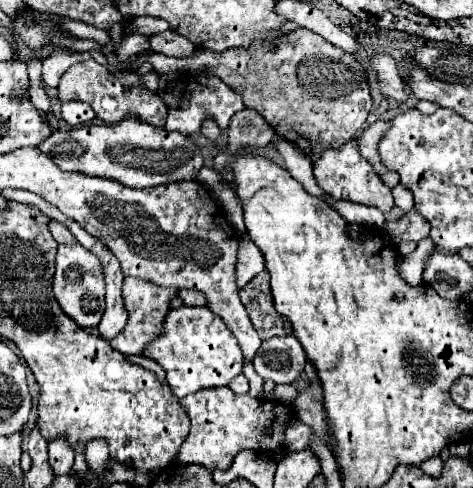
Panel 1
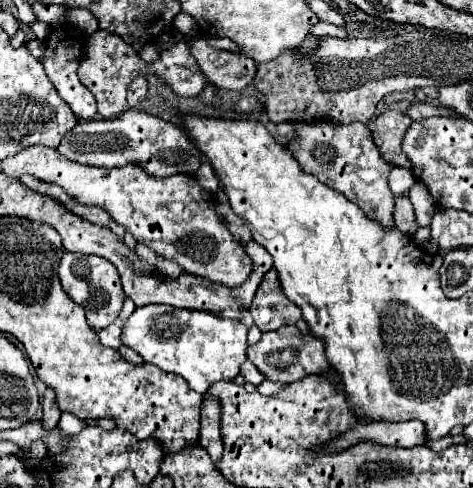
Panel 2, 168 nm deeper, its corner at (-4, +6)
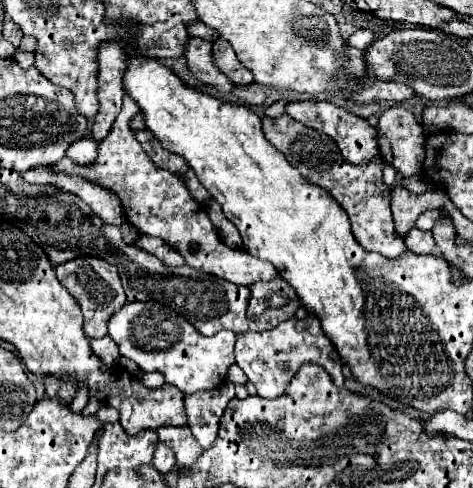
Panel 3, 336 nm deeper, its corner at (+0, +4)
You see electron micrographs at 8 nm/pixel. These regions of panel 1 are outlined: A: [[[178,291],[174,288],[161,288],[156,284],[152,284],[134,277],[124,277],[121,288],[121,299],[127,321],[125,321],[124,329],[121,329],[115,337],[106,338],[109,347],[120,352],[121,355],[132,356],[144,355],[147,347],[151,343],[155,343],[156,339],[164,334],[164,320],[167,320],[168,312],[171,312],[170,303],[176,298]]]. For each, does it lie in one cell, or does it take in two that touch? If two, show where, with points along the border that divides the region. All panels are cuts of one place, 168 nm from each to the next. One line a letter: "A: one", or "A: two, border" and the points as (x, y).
A: one

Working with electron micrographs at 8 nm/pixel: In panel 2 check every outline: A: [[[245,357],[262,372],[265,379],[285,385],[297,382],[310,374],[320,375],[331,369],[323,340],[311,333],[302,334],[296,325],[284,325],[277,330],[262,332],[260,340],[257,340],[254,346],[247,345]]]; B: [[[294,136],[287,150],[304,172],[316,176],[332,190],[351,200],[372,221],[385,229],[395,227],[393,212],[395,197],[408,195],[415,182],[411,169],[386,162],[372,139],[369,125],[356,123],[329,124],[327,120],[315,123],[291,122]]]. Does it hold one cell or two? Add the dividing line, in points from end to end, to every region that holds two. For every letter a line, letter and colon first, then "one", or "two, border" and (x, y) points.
A: one
B: two, border (392, 166), (387, 182), (389, 190), (394, 197)

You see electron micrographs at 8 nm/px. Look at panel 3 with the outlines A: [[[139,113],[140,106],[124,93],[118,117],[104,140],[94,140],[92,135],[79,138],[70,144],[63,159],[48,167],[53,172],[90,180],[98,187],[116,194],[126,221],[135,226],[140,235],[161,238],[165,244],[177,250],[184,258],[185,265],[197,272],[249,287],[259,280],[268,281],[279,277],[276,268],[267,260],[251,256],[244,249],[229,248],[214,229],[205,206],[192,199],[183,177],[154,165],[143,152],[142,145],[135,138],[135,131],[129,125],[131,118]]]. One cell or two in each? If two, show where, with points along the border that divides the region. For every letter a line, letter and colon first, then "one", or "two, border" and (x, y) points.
A: two, border (100, 142), (97, 156), (91, 163), (86, 165), (78, 163), (65, 154)

